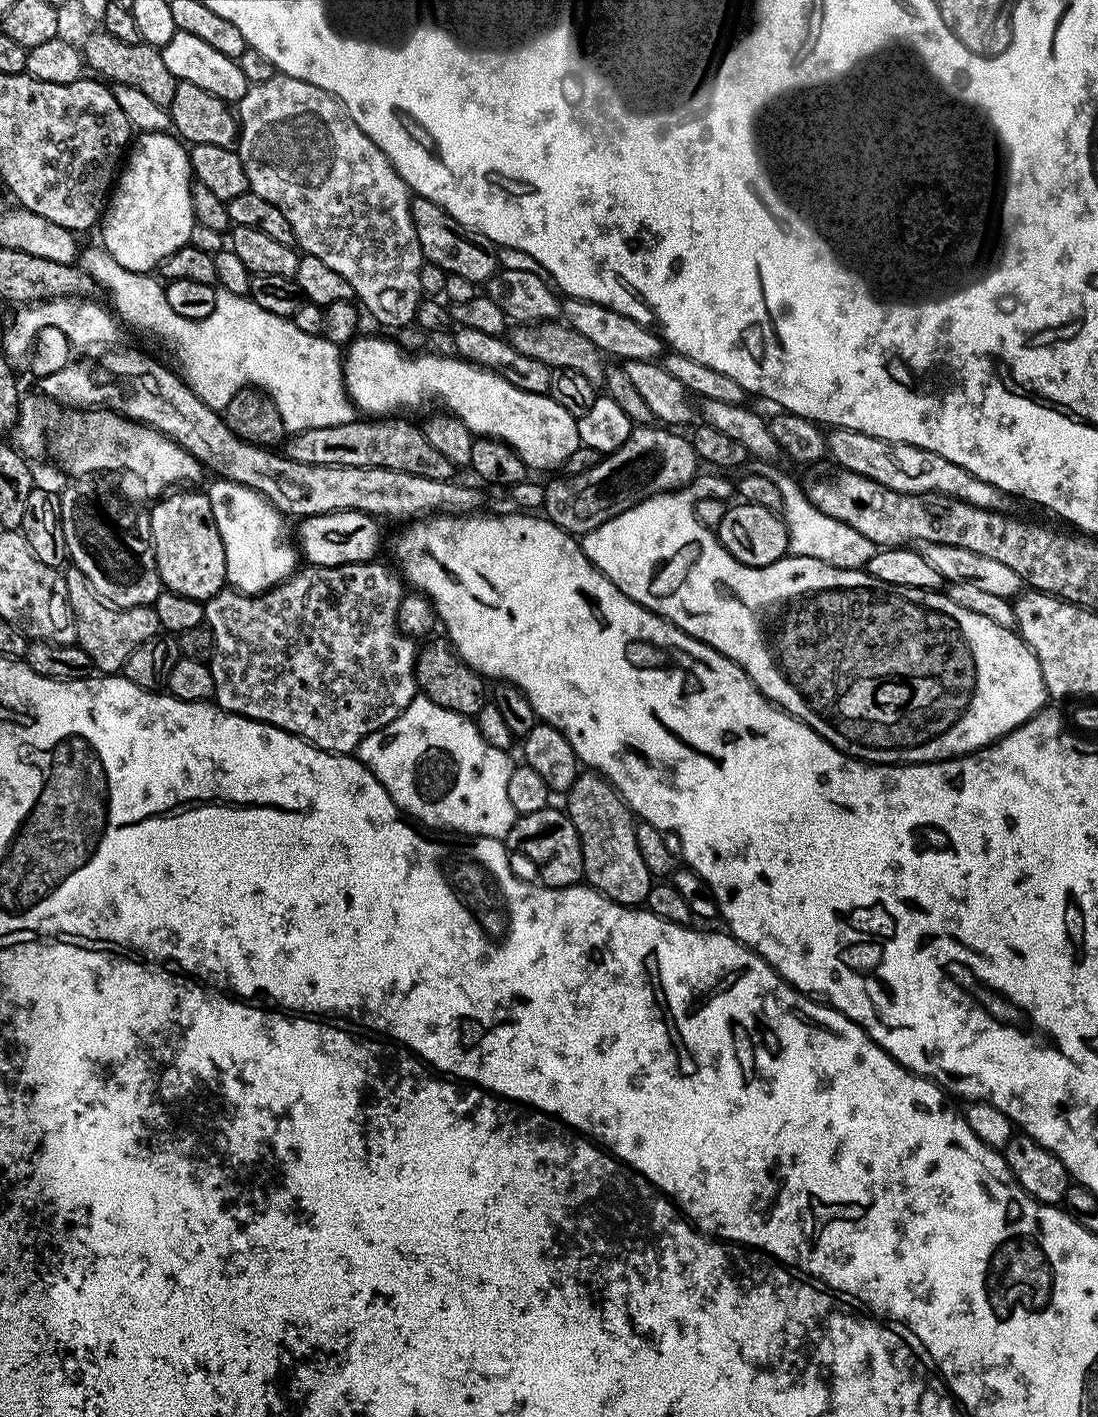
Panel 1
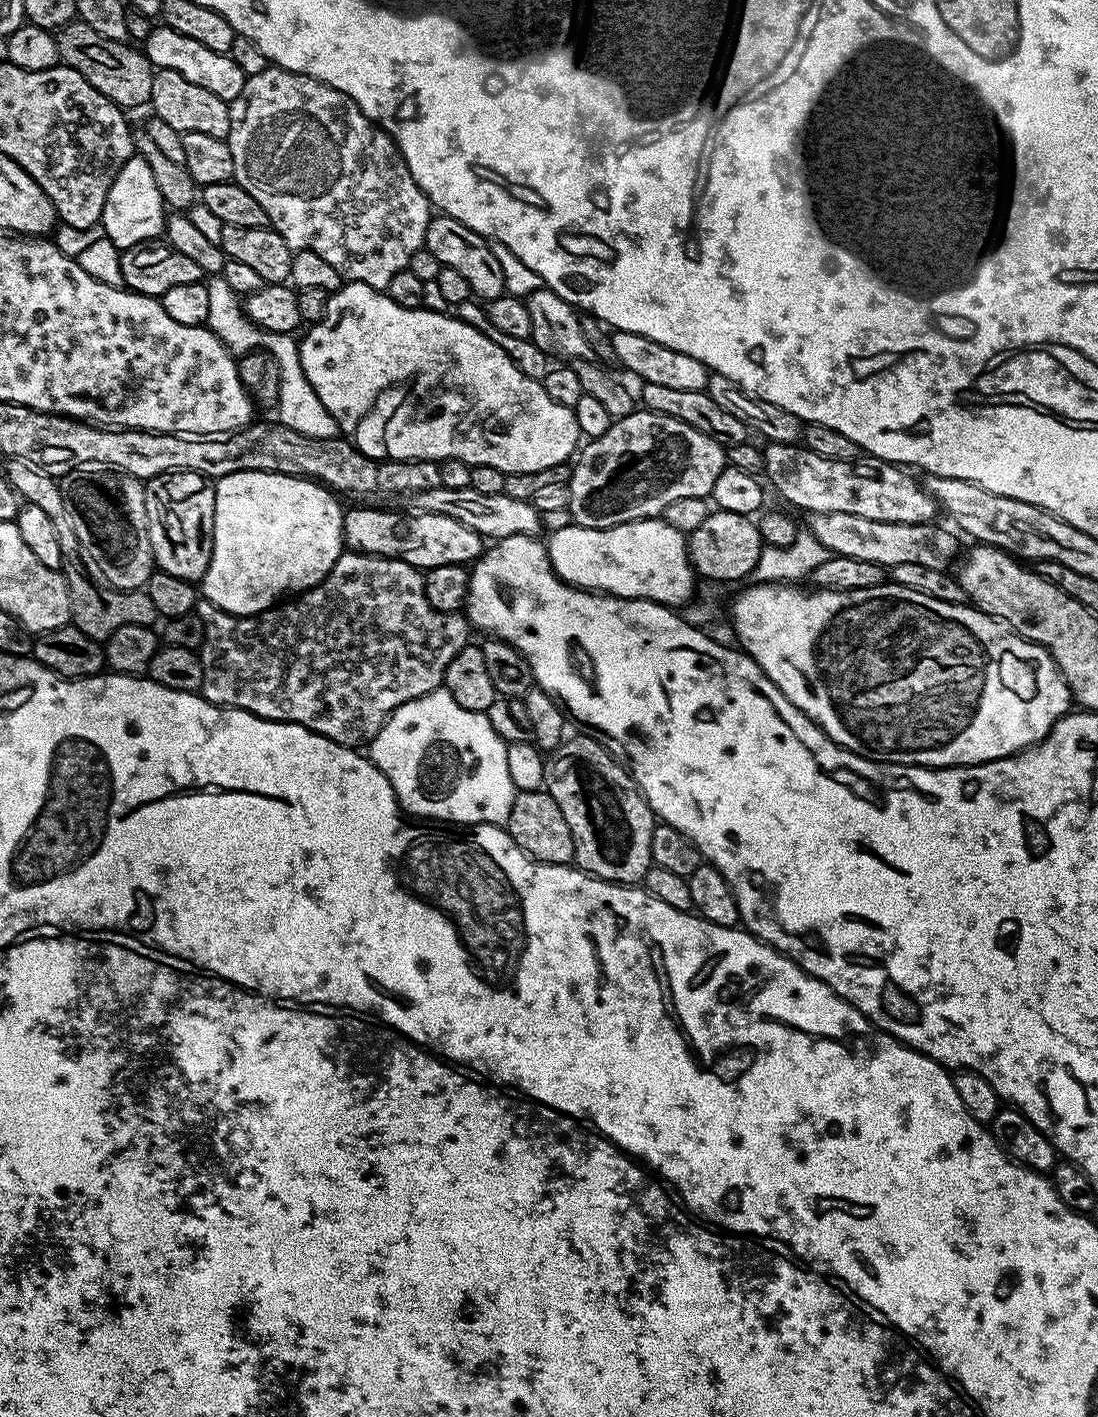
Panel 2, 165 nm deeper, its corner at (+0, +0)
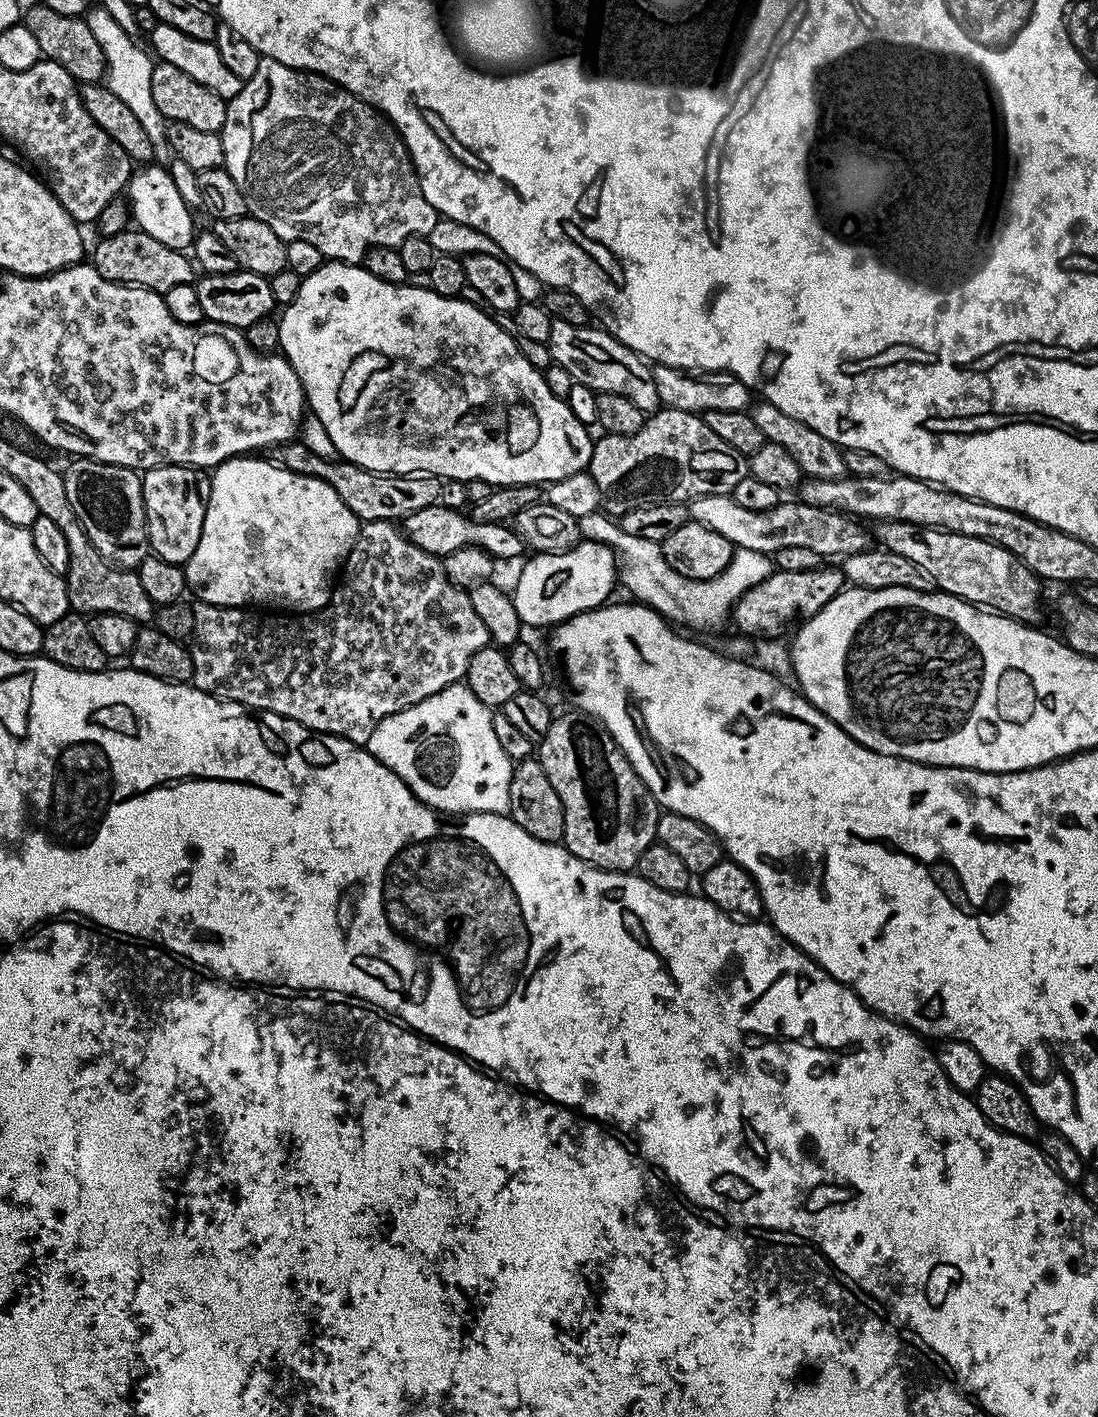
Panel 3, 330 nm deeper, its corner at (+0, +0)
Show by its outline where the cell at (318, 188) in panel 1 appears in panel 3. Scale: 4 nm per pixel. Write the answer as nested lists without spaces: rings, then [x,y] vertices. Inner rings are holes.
[[[261,59],[258,70],[254,70],[254,78],[244,81],[244,88],[233,100],[227,101],[228,113],[224,129],[219,132],[224,147],[224,167],[227,168],[230,178],[238,182],[238,190],[248,200],[248,210],[251,216],[266,222],[278,238],[285,242],[289,240],[301,240],[318,246],[318,250],[329,261],[342,264],[360,264],[364,255],[372,248],[386,246],[387,248],[399,248],[406,238],[411,236],[426,236],[430,230],[434,230],[438,213],[430,202],[422,194],[420,180],[416,176],[416,168],[412,164],[412,156],[404,145],[392,121],[377,112],[372,105],[365,100],[360,100],[352,92],[347,92],[340,84],[327,80],[325,76],[319,76],[317,72],[303,72],[300,68],[291,68],[277,60]]]

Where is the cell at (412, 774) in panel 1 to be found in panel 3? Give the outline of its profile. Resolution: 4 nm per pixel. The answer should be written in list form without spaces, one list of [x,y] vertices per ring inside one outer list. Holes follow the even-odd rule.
[[[457,682],[438,690],[430,698],[418,702],[401,712],[390,714],[378,722],[374,734],[370,734],[367,745],[368,753],[378,762],[382,762],[423,804],[428,804],[441,814],[467,814],[469,812],[498,812],[509,811],[510,778],[514,762],[502,750],[498,738],[494,734],[492,712],[468,689],[467,684]]]

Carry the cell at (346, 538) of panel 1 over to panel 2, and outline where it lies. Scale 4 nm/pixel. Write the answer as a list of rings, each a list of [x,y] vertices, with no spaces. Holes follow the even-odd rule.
[[[348,508],[344,513],[344,543],[351,551],[365,552],[371,556],[385,556],[406,562],[410,566],[427,570],[434,566],[451,564],[471,565],[486,551],[485,537],[479,536],[470,526],[462,526],[456,518],[446,518],[444,514],[426,514],[415,510],[391,512],[388,508]]]

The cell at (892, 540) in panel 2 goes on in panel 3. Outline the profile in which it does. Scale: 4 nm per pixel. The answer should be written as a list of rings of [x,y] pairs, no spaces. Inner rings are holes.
[[[710,494],[709,496],[699,496],[696,500],[688,504],[688,514],[691,520],[698,522],[702,526],[706,526],[716,533],[722,534],[722,538],[726,538],[736,548],[745,548],[746,550],[758,550],[765,554],[775,554],[778,550],[782,550],[782,546],[807,546],[810,550],[814,550],[814,554],[818,554],[821,558],[828,556],[837,556],[843,558],[850,554],[858,554],[865,552],[870,547],[870,532],[863,528],[863,523],[857,519],[851,518],[849,515],[835,512],[830,508],[819,508],[818,506],[810,506],[803,502],[795,502],[796,504],[787,504],[781,502],[772,508],[747,508],[742,506],[735,495],[729,494],[719,496],[718,494]]]

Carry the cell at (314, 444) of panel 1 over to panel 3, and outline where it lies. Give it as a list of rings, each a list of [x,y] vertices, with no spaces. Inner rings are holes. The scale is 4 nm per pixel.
[[[289,442],[279,449],[279,463],[291,472],[316,476],[319,480],[326,481],[350,506],[350,510],[362,522],[365,520],[390,520],[403,521],[405,516],[414,514],[414,510],[422,510],[426,506],[436,503],[438,490],[442,483],[441,477],[427,474],[385,474],[371,472],[359,468],[357,464],[337,462],[336,460],[323,460],[309,450],[307,443]]]

